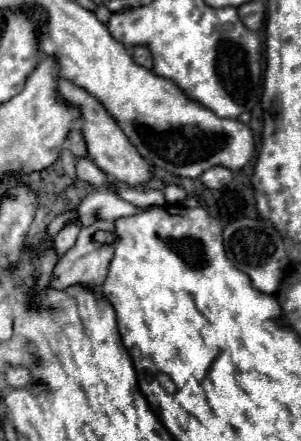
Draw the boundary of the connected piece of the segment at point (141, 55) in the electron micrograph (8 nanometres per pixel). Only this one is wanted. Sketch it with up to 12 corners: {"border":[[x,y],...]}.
{"border":[[146,47],[132,53],[140,67],[152,69],[152,55]]}

